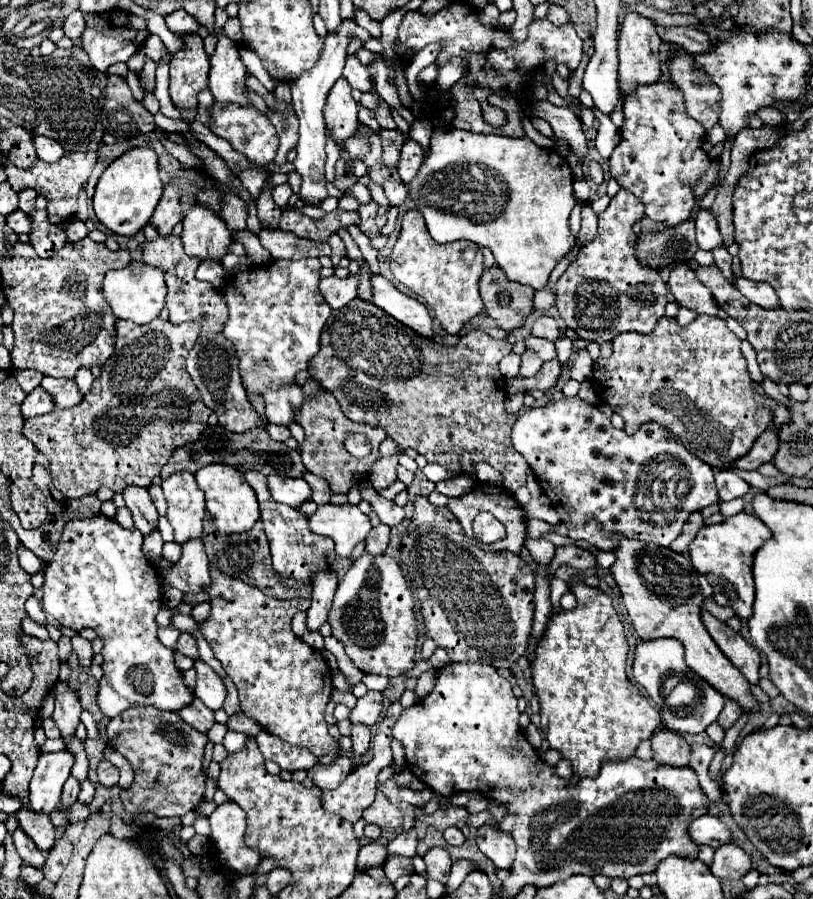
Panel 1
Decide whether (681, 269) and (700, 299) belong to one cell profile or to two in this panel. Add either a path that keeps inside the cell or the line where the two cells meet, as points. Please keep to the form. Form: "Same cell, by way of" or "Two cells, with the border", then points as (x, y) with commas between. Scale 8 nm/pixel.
Same cell, by way of (684, 280)

